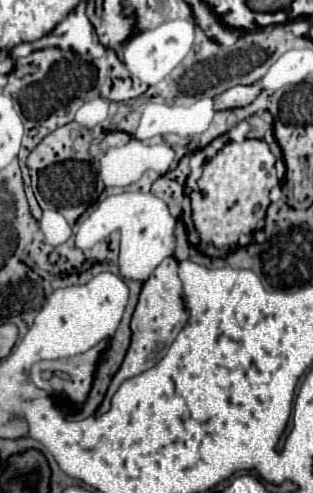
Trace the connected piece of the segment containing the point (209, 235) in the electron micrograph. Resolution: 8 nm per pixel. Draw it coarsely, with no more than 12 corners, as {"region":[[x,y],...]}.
{"region":[[259,139],[227,143],[191,197],[201,243],[253,233],[279,183]]}

